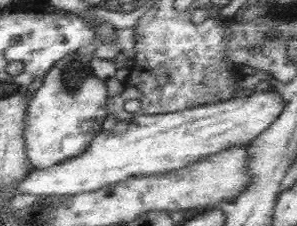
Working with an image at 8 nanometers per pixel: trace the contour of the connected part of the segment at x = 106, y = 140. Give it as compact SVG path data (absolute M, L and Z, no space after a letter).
M264 86L255 95L231 102L192 107L170 114L143 115L134 122L121 122L109 135L99 135L91 149L81 157L48 171L32 171L18 193L33 195L68 195L93 193L103 187L115 187L131 179L173 174L191 167L201 159L216 155L227 149L244 147L263 129L280 110L278 92Z

